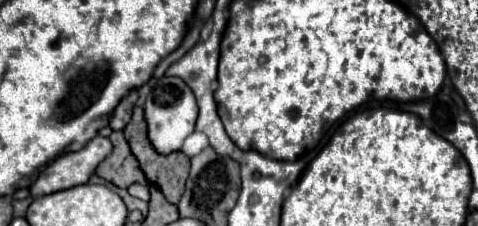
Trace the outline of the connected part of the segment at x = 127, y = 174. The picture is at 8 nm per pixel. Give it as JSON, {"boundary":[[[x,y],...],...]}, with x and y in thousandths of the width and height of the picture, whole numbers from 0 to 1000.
{"boundary":[[[236,580],[228,597],[232,633],[236,633],[236,668],[228,695],[220,695],[203,748],[199,774],[207,774],[220,801],[232,801],[236,819],[266,836],[278,810],[295,810],[308,819],[312,801],[299,783],[299,757],[291,748],[291,721],[282,712],[278,677],[270,668],[270,642],[257,606],[257,580]]]}

